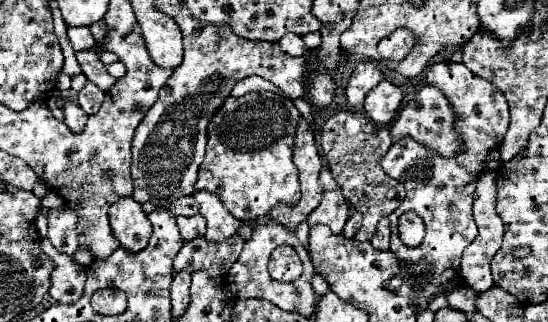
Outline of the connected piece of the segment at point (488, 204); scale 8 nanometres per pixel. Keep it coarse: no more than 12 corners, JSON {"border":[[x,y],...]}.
{"border":[[484,172],[474,190],[476,240],[460,274],[482,293],[494,286],[490,263],[504,224],[496,214],[496,174]]}

